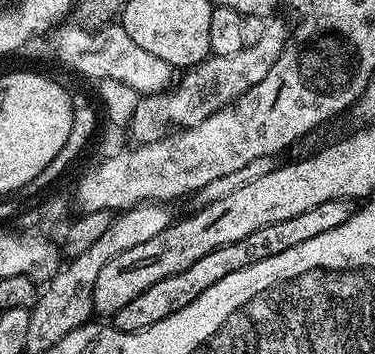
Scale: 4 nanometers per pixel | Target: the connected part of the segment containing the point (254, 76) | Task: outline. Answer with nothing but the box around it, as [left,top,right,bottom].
[131,16,287,144]

